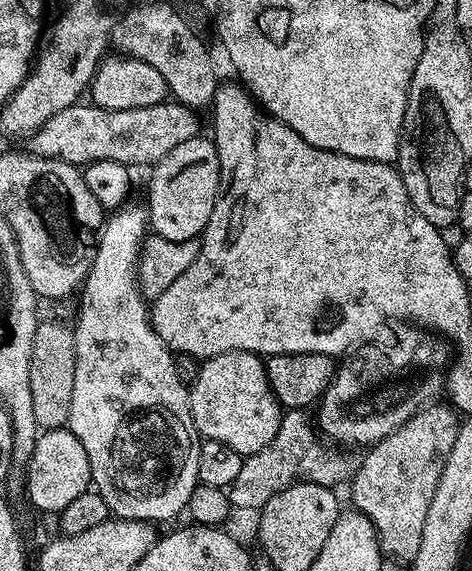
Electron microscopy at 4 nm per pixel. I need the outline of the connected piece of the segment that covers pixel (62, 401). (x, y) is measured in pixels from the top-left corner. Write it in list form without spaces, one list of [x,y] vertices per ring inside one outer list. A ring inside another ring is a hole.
[[[40,321],[34,333],[33,352],[30,353],[29,380],[33,395],[33,414],[42,431],[57,430],[67,426],[73,398],[73,379],[76,375],[76,340],[74,329],[67,323]]]

